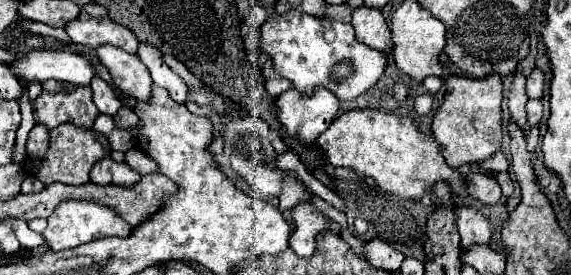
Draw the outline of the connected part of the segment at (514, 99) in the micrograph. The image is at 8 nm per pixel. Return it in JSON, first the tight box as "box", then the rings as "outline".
{"box":[508,71,530,135],"outline":[[[516,71],[514,75],[514,81],[512,81],[512,87],[510,87],[510,97],[508,97],[508,109],[510,109],[510,115],[512,119],[516,121],[516,125],[524,131],[524,135],[530,133],[530,123],[528,123],[528,115],[526,115],[526,101],[528,101],[528,95],[526,95],[526,77],[522,73]]]}

